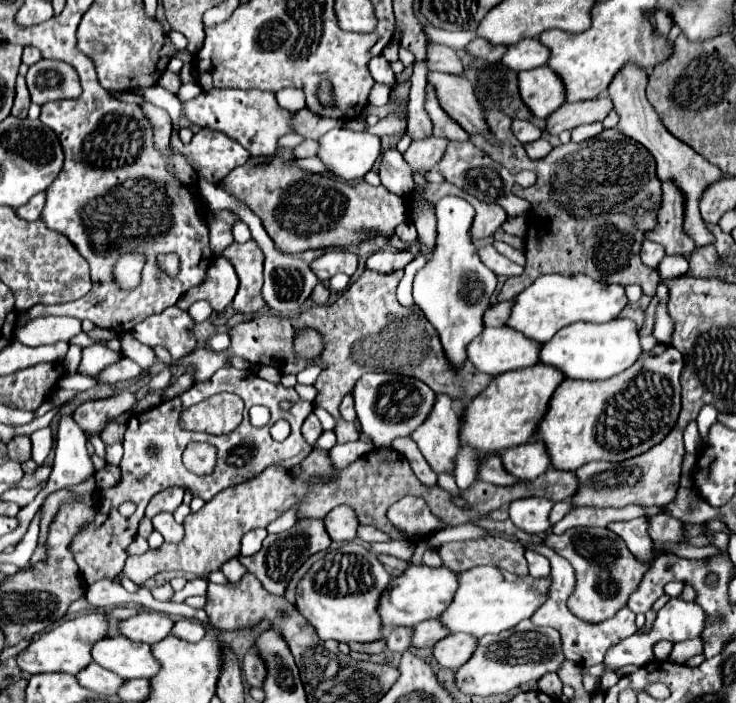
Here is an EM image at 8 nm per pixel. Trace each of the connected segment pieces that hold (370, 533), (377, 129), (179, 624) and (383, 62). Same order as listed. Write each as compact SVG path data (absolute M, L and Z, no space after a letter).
M361 525L359 531L357 531L357 539L359 541L367 541L367 543L373 543L373 541L383 541L383 543L389 543L391 537L383 531L379 531L377 527L371 527L371 525Z
M407 113L403 115L403 119L399 119L399 115L391 115L391 117L385 117L381 119L373 129L371 133L375 135L393 135L393 133L399 133L405 129L405 123L407 123Z
M177 619L173 629L171 629L171 635L183 639L183 641L189 641L189 643L199 643L205 635L205 629L199 621L193 621L193 619Z
M383 55L371 59L371 63L369 63L369 71L371 71L371 75L373 75L375 82L389 85L389 87L395 83L395 73L391 71L389 61L387 61Z

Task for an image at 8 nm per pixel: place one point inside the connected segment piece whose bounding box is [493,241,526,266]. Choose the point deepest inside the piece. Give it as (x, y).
(518, 257)

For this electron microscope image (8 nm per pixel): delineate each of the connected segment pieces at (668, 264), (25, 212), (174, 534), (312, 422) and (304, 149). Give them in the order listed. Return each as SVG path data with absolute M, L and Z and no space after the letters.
M665 257L665 259L661 261L661 265L657 267L657 271L659 271L661 277L665 277L665 279L677 277L679 273L689 273L687 257Z
M37 193L35 197L29 199L27 205L15 209L15 215L23 221L37 221L39 215L41 215L41 209L43 209L43 203L45 203L45 193Z
M159 513L157 517L153 517L153 527L165 537L167 543L183 539L183 525L179 525L171 513Z
M311 413L311 417L307 417L307 421L303 423L303 437L307 439L309 445L315 445L317 437L321 435L321 431L323 431L323 429L321 429L321 423L319 423L317 415Z
M305 139L297 147L293 147L295 157L313 157L315 153L317 153L317 141L311 141L311 139Z

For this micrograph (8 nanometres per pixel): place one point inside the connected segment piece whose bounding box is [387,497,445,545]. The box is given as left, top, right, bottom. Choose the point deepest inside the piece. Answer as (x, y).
(410, 515)

